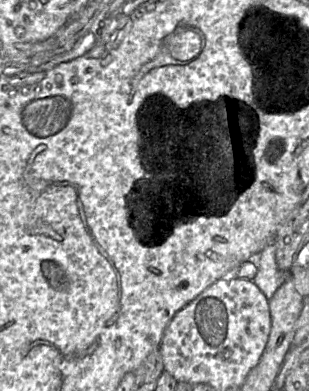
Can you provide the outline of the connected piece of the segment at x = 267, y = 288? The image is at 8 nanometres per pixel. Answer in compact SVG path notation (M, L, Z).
M269 244L257 257L258 272L253 282L270 300L277 289L289 279L289 272L279 269L276 262L276 246Z

